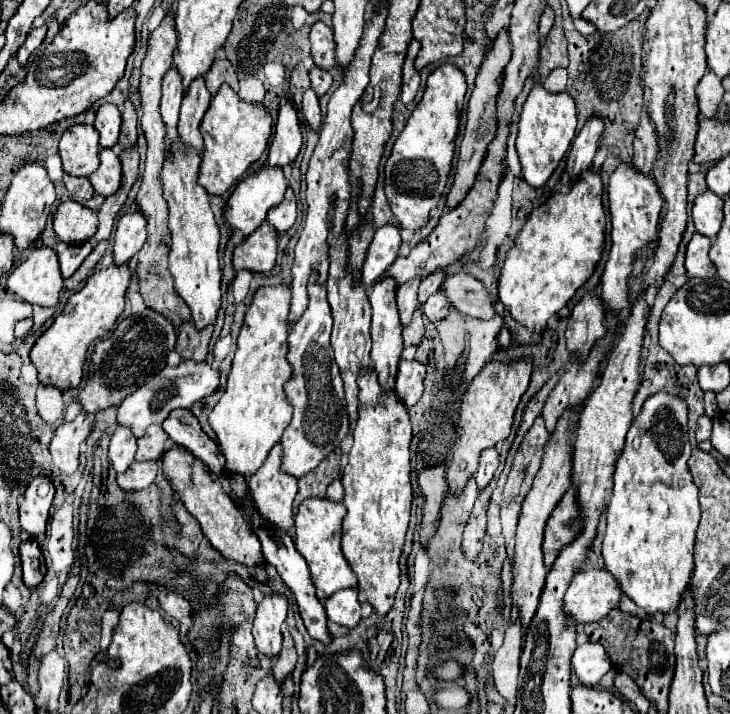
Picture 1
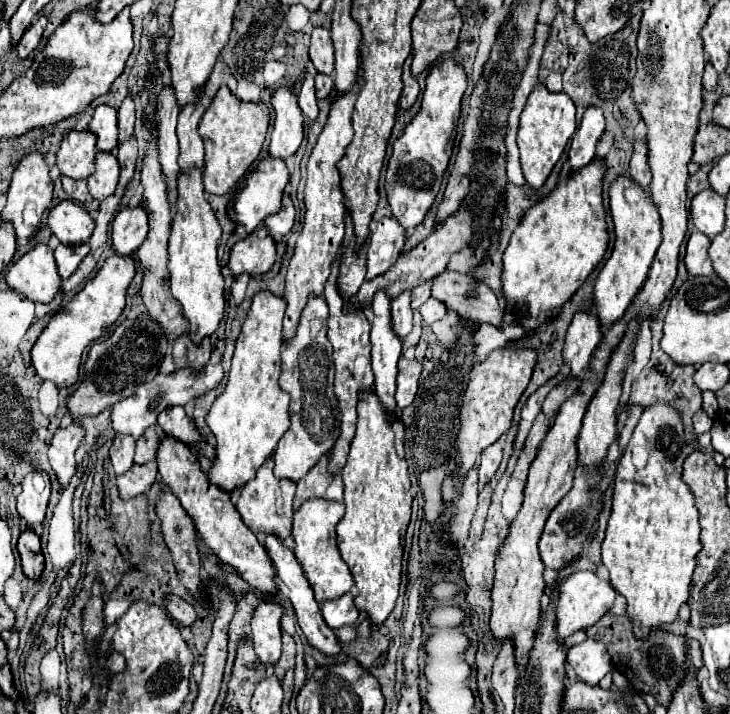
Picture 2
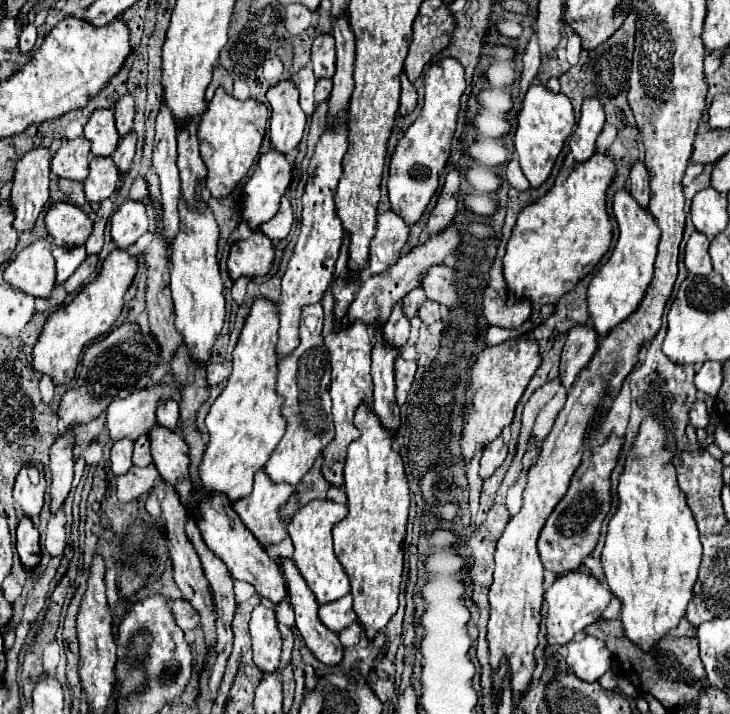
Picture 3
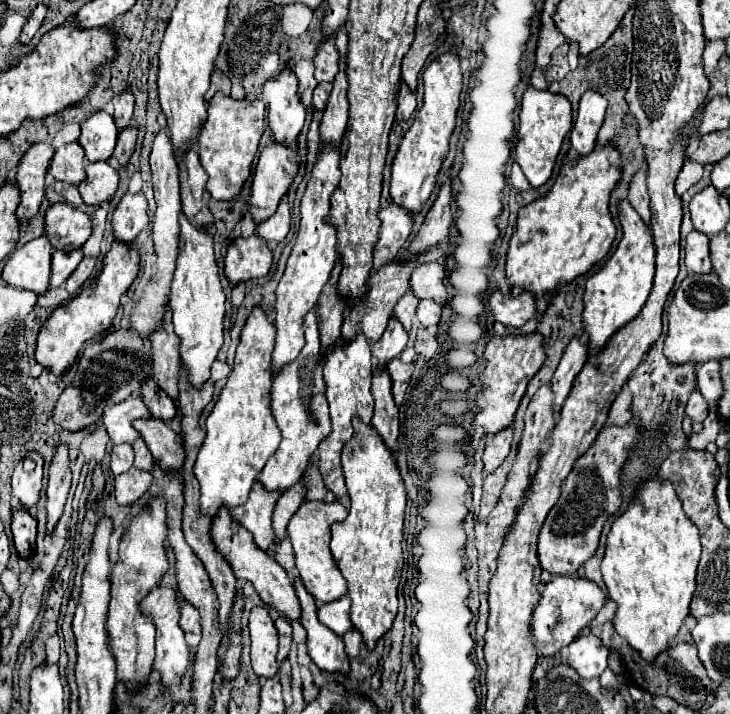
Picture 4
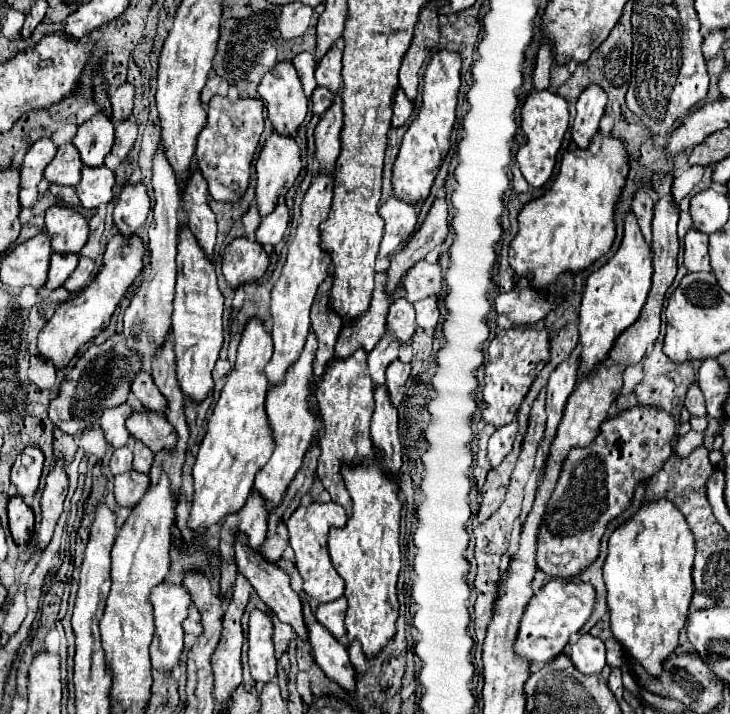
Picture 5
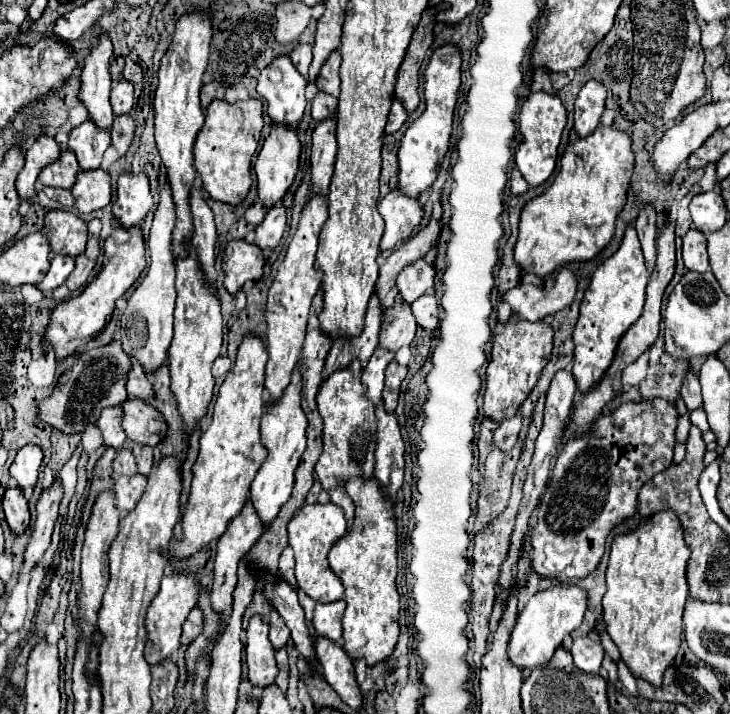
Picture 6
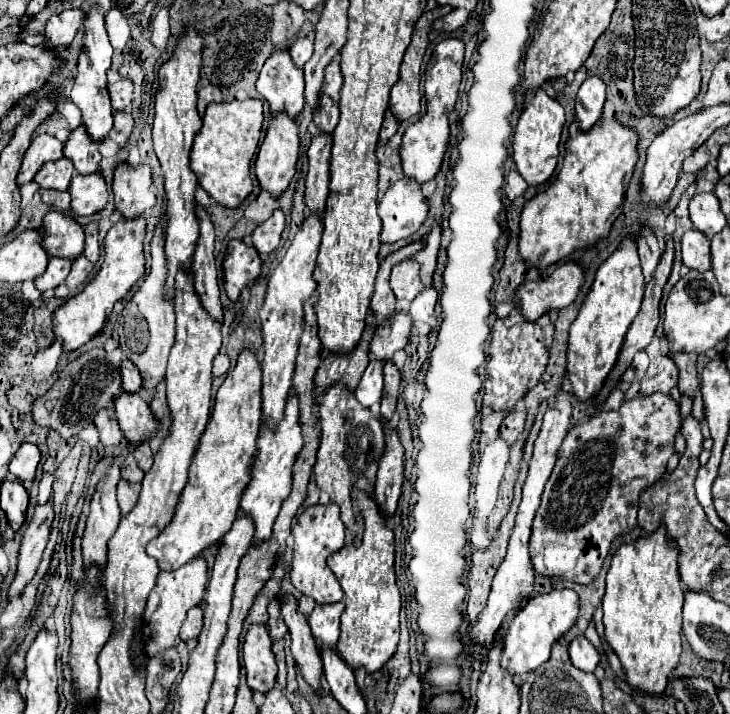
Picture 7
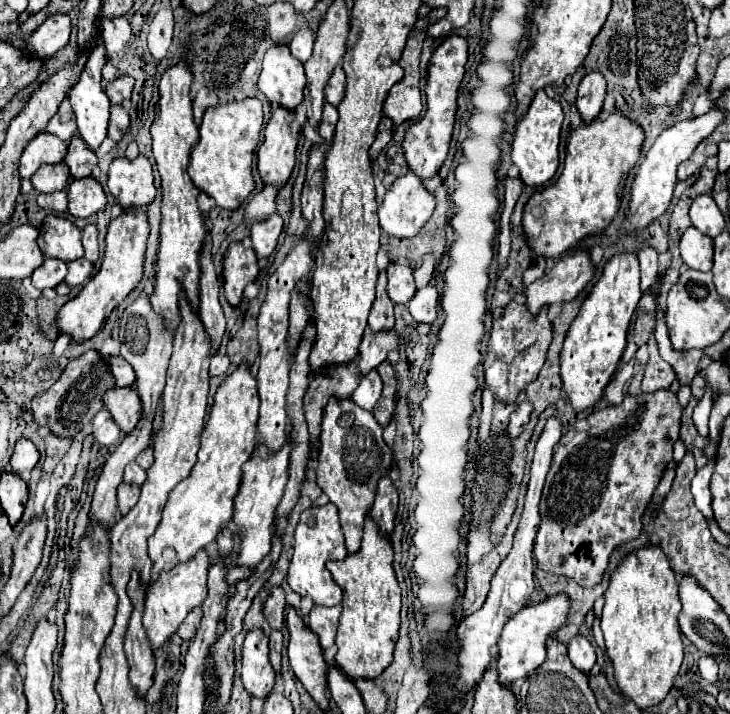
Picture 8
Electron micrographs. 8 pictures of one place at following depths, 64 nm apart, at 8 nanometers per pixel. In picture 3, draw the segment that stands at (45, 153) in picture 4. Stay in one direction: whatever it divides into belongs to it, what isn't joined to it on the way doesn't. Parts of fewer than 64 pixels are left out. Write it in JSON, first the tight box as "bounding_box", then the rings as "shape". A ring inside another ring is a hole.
{"bounding_box":[10,148,50,234],"shape":[[[34,148],[26,152],[14,172],[10,204],[18,234],[32,232],[42,208],[50,198],[50,152]]]}

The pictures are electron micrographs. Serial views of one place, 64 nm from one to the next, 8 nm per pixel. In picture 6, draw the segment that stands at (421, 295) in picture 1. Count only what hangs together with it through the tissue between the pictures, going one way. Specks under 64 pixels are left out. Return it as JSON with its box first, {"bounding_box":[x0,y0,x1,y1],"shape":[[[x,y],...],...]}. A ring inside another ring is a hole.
{"bounding_box":[380,302,416,350],"shape":[[[396,302],[382,318],[382,332],[380,332],[380,346],[388,350],[398,350],[412,342],[416,332],[416,320],[412,316],[412,308],[408,302]]]}

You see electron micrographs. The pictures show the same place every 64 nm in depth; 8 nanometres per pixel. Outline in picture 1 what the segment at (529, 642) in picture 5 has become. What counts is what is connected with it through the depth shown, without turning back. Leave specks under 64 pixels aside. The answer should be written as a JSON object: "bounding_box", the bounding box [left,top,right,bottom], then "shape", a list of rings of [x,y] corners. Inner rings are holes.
{"bounding_box":[564,568,624,624],"shape":[[[606,568],[580,570],[568,586],[564,610],[578,624],[598,622],[612,608],[618,608],[622,596],[624,592],[620,592],[620,584],[616,584],[616,578]]]}

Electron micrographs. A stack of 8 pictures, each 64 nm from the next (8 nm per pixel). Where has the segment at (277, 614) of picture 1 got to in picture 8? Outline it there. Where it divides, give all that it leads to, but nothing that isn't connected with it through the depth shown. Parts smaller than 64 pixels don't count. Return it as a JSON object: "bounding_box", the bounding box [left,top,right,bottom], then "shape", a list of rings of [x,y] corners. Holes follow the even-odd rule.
{"bounding_box":[242,628,274,698],"shape":[[[254,628],[246,634],[242,646],[242,684],[258,698],[266,698],[274,688],[274,668],[268,658],[268,636],[264,630]]]}

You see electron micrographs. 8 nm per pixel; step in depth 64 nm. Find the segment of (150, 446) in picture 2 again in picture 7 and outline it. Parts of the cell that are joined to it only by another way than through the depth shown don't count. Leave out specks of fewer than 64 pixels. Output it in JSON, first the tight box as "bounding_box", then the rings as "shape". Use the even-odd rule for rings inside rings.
{"bounding_box":[134,442,154,472],"shape":[[[144,442],[144,444],[136,446],[134,458],[136,458],[138,466],[140,466],[144,472],[148,472],[148,468],[152,468],[152,460],[154,460],[154,456],[152,456],[152,450],[150,450],[150,444],[148,444],[148,442]]]}

